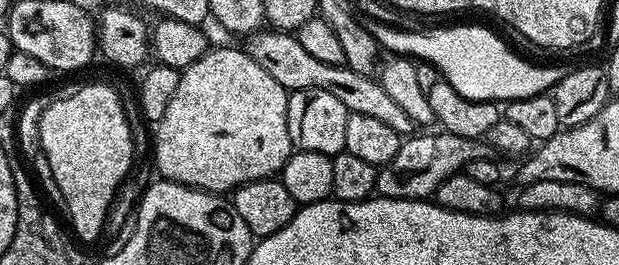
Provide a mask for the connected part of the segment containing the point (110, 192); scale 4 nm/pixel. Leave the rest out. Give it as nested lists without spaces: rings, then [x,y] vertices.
[[[84,84],[77,92],[46,105],[40,116],[40,148],[44,151],[48,172],[64,199],[73,234],[84,244],[94,243],[103,234],[116,191],[132,168],[132,128],[119,94],[108,84]]]

